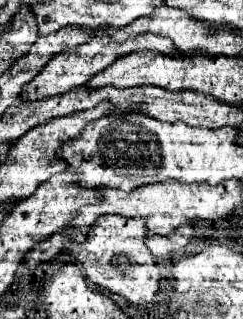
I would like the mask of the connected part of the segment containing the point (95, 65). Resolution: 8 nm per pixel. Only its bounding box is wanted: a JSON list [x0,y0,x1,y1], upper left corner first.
[22,33,176,101]

